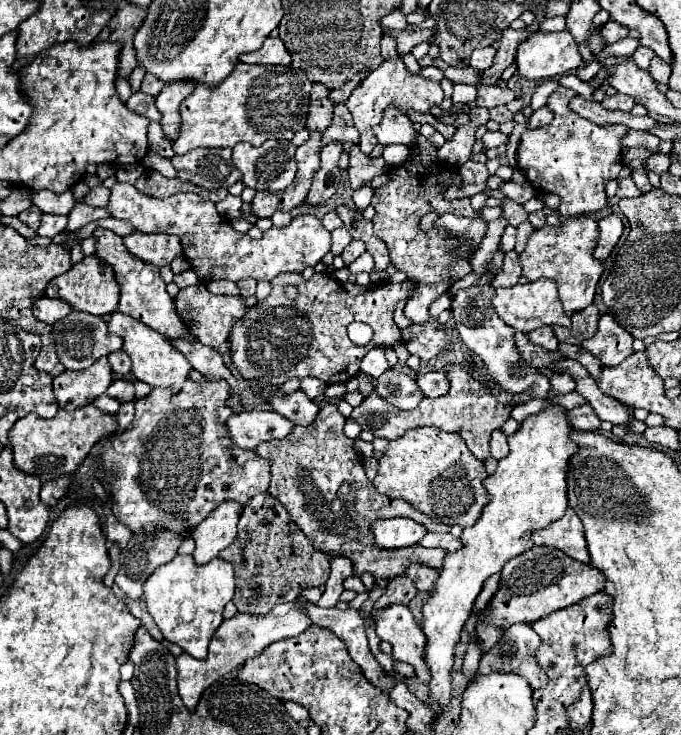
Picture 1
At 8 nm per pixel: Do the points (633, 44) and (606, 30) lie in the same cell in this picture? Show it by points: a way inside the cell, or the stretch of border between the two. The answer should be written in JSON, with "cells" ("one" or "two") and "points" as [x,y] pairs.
{"cells":"two","points":[[607,44],[617,43],[618,41],[624,39],[624,37],[628,36]]}

